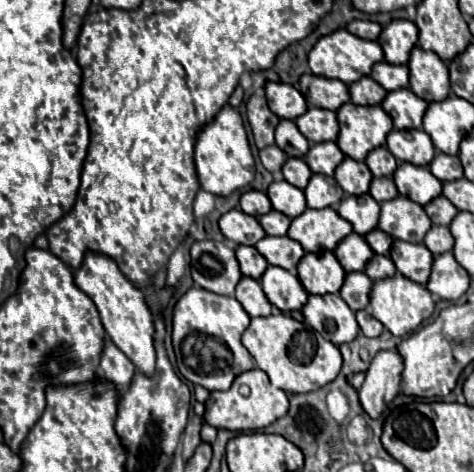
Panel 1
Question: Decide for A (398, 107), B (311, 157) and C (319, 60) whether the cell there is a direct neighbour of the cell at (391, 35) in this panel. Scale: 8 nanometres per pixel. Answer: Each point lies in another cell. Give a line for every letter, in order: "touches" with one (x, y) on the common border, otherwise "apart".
A: apart
B: apart
C: touches (382, 49)

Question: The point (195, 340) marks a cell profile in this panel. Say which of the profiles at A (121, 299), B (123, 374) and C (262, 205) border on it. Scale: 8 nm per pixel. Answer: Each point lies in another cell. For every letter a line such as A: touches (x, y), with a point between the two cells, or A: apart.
A: apart
B: apart
C: apart

